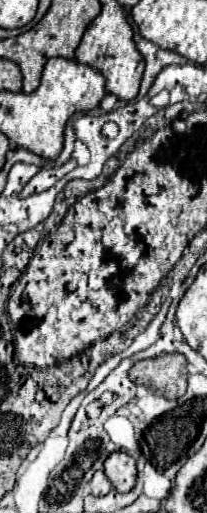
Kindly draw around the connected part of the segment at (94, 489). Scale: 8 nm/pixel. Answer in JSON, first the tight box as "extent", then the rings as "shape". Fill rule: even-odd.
{"extent":[91,471,111,495],"shape":[[[97,471],[95,475],[93,475],[93,479],[91,479],[91,493],[93,495],[107,495],[109,491],[111,491],[111,481],[105,477],[105,473],[103,471]]]}

